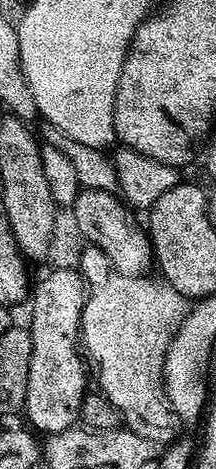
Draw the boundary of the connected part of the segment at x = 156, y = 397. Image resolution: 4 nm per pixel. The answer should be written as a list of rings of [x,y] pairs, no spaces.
[[[111,270],[102,279],[85,280],[88,288],[83,302],[81,348],[85,353],[86,363],[93,369],[94,379],[95,376],[99,379],[98,391],[109,398],[109,402],[113,402],[126,431],[135,432],[156,446],[167,446],[175,440],[180,425],[165,392],[163,371],[166,352],[173,342],[175,332],[188,314],[189,300],[162,279],[150,280],[149,277],[147,274],[126,276]]]

